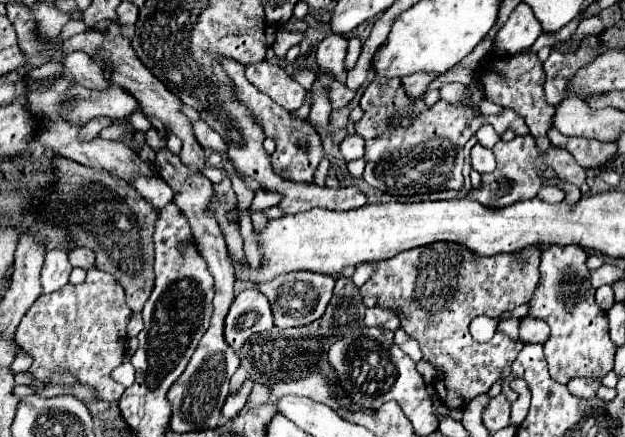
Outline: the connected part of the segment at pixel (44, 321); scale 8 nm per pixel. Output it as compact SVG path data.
M90 268L84 284L66 284L50 296L40 296L24 314L16 342L32 354L34 364L30 372L48 382L54 372L70 372L80 384L94 388L96 398L104 402L120 400L124 386L110 378L110 372L122 364L126 326L132 310L124 300L124 288L114 276Z

